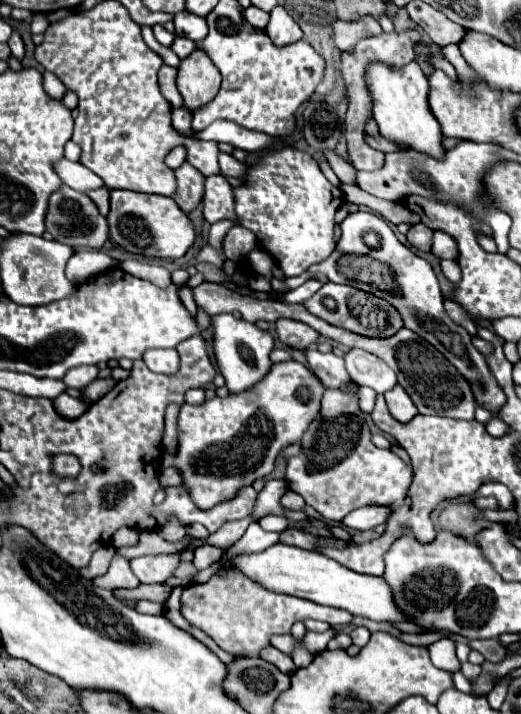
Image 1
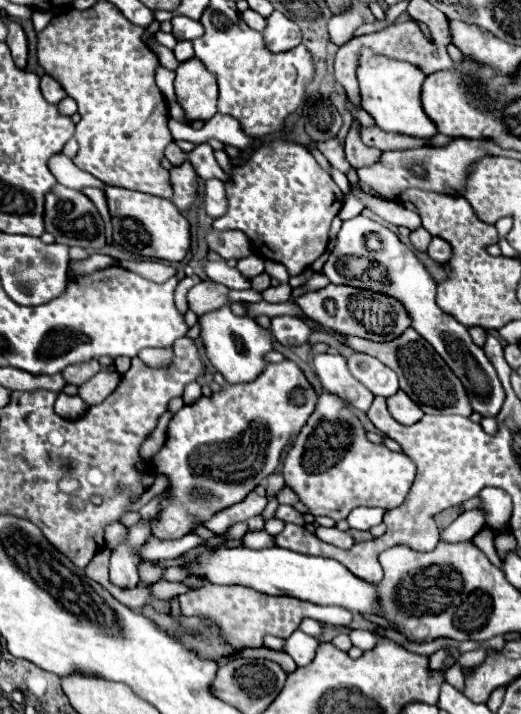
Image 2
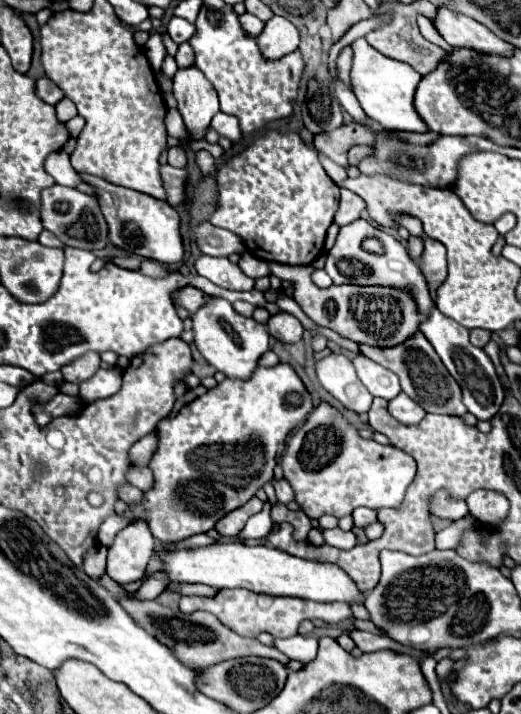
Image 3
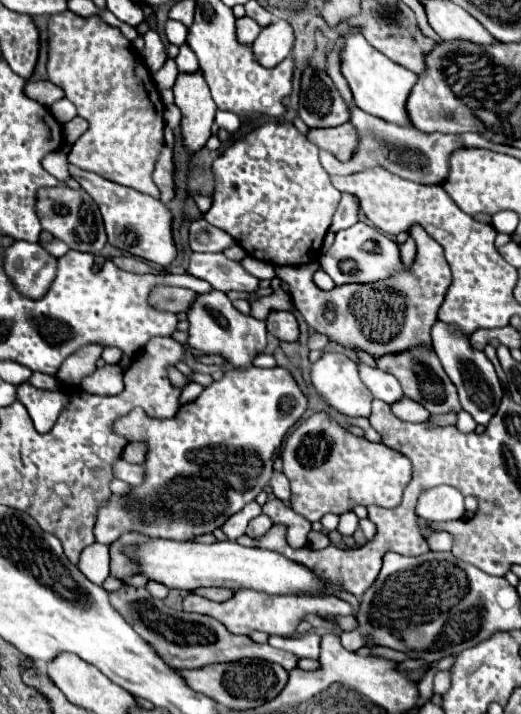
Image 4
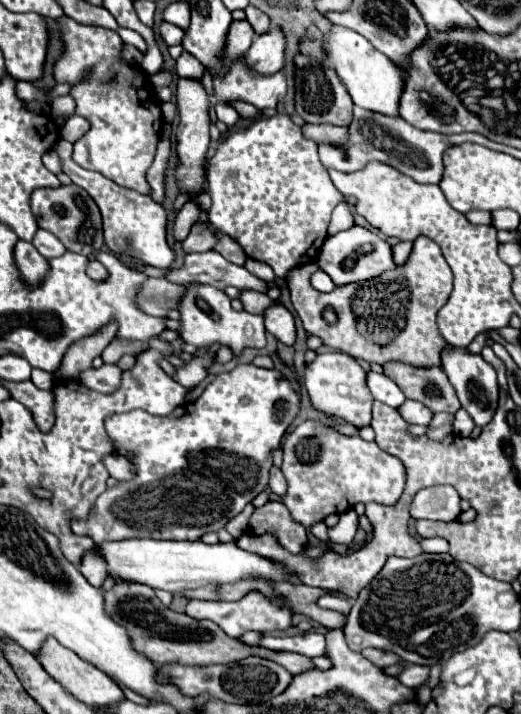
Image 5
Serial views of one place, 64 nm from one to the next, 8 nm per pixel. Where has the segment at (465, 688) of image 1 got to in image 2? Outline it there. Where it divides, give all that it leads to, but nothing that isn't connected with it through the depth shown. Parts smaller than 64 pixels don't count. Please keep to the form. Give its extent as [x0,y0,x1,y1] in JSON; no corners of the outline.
[445,661,464,691]

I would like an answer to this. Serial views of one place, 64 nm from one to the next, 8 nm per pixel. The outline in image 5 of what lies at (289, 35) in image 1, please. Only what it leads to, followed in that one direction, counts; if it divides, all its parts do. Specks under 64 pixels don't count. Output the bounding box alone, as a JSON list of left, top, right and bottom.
[244,28,284,76]

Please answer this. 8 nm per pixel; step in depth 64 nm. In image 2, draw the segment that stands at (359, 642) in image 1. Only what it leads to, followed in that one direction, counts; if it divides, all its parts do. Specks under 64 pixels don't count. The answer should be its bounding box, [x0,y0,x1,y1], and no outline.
[350,630,380,652]

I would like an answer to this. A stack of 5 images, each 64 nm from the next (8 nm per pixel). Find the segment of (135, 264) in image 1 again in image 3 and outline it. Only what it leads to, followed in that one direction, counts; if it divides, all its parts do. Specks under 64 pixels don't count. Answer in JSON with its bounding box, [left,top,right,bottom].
[140,260,168,276]

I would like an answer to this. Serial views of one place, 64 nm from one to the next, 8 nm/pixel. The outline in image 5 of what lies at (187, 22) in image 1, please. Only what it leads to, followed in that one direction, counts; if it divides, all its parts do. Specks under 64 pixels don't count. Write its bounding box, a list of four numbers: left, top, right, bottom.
[160,22,184,46]

